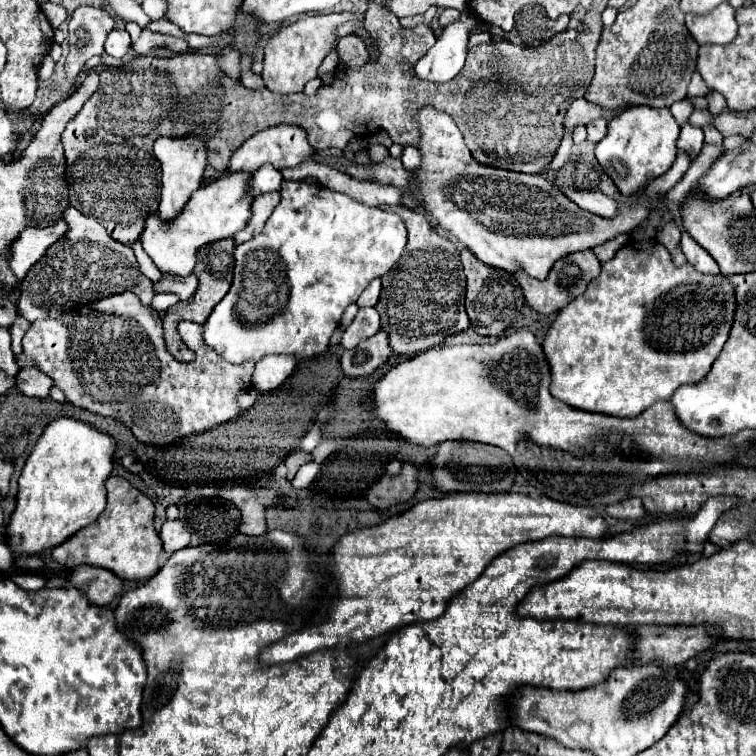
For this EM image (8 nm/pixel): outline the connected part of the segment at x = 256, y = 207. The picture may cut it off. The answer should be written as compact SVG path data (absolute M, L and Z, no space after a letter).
M269 192L269 194L263 194L261 198L255 198L251 202L251 218L247 222L247 226L243 230L239 230L239 234L233 236L235 244L241 244L241 242L247 242L251 240L255 234L259 234L267 222L267 218L271 216L271 212L275 210L275 206L279 204L281 196L279 192Z

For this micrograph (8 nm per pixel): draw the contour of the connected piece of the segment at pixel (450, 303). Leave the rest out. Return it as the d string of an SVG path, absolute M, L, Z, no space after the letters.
M381 206L381 210L395 212L403 218L409 230L409 242L393 270L383 280L377 312L381 314L381 328L389 334L391 348L397 354L425 352L443 344L447 336L463 332L469 326L465 312L465 274L455 244L439 236L427 222L425 214L403 206Z

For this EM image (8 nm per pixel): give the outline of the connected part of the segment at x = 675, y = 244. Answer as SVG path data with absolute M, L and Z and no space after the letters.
M667 222L663 228L659 228L655 238L657 238L657 242L661 242L661 244L671 252L675 266L683 266L683 264L685 264L685 256L683 256L681 250L679 250L681 230L679 230L673 222Z

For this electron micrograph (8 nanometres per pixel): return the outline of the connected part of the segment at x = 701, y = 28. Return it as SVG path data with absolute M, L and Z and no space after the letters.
M727 2L711 14L685 14L685 24L699 44L729 44L737 36L735 10Z

